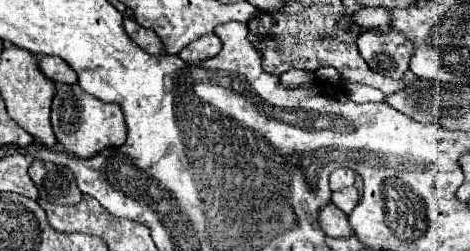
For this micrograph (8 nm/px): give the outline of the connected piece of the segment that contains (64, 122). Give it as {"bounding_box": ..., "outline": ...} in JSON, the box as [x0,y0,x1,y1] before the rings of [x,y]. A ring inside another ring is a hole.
{"bounding_box":[52,85,126,159],"outline":[[[58,85],[52,101],[52,129],[66,153],[82,159],[98,155],[102,149],[118,147],[126,139],[126,123],[116,103],[104,103],[78,85]]]}

